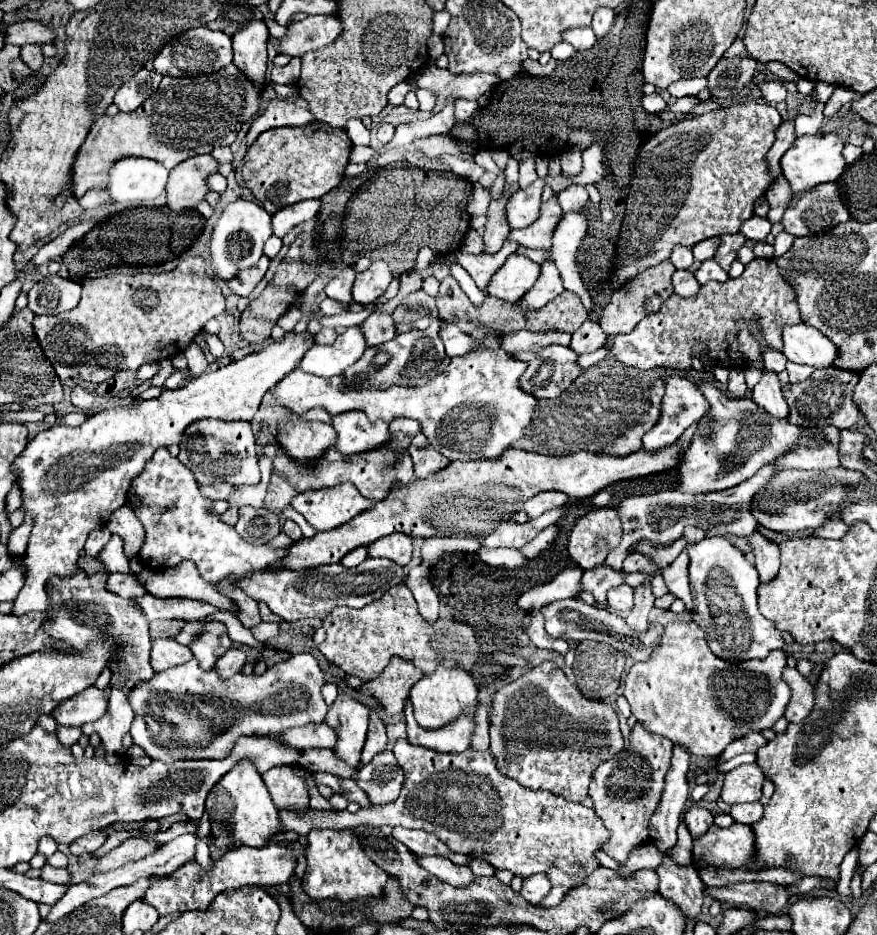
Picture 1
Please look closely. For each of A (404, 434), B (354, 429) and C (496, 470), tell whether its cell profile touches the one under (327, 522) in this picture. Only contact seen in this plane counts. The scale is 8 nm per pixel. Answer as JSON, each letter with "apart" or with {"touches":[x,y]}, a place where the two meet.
{"A":{"touches":[334,486]},"B":"apart","C":{"touches":[345,522]}}

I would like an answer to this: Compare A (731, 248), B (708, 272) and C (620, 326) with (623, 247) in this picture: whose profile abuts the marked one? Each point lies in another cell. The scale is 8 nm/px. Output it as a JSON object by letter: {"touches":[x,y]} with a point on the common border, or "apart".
{"A":{"touches":[729,233]},"B":"apart","C":{"touches":[640,273]}}

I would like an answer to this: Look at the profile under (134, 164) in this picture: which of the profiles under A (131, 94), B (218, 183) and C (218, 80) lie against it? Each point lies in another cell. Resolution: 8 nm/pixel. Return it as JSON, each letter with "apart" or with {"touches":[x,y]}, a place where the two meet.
{"A":"apart","B":"apart","C":{"touches":[121,158]}}

